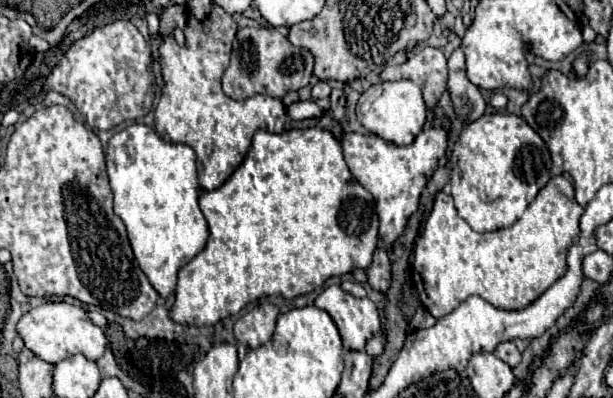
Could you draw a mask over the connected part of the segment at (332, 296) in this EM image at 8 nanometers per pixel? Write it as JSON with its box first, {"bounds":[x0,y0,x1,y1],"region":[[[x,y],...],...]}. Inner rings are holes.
{"bounds":[314,286,380,350],"region":[[[328,286],[314,302],[318,308],[326,310],[332,320],[336,322],[344,348],[346,350],[364,350],[366,342],[372,338],[372,334],[376,334],[380,330],[380,316],[378,316],[378,308],[370,298],[354,298],[346,292],[340,290],[340,286]]]}

